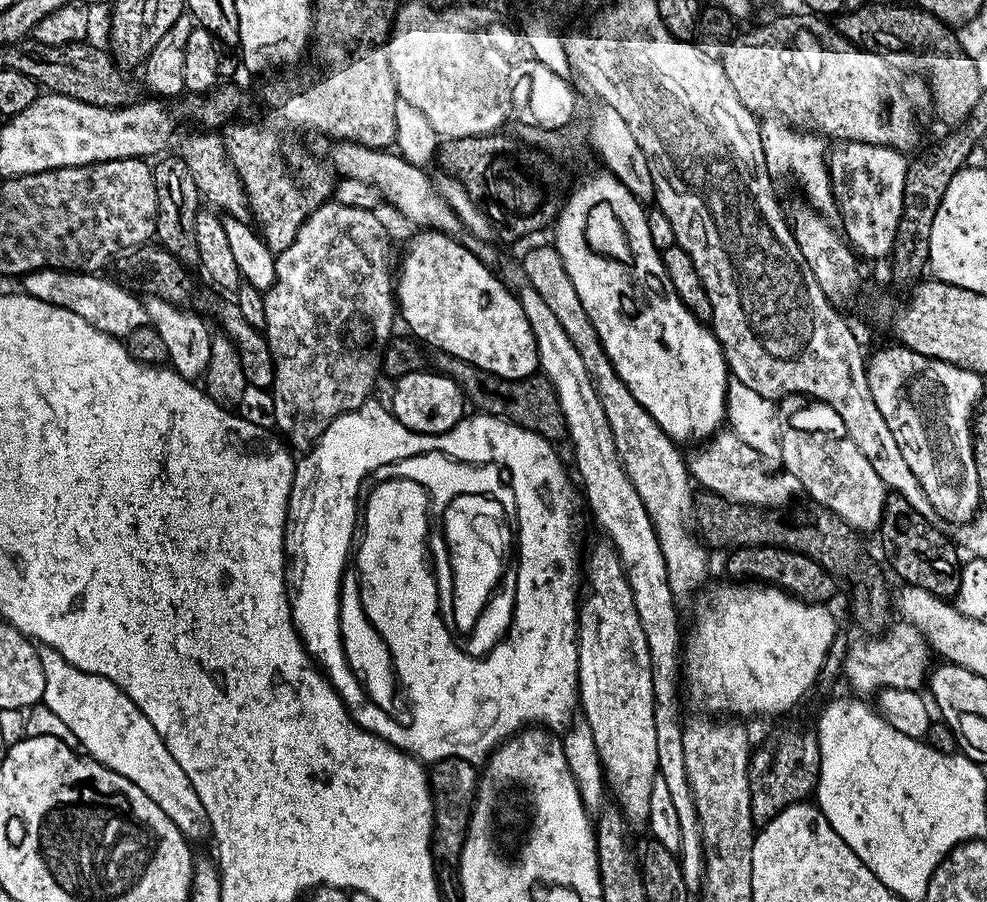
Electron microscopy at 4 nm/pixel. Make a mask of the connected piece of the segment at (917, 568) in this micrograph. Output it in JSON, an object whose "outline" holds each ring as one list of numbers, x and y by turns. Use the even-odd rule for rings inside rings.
{"outline":[[889,495,884,502,884,518,878,536,884,539,892,568,904,579,905,585,913,584,935,596,952,598,959,590,961,576,958,562,956,564,956,548,928,519,925,513,914,510,906,498]]}

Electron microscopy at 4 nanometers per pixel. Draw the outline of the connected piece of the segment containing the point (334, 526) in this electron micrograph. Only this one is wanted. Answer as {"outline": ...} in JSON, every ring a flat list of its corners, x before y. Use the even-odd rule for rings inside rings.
{"outline":[[375,402,363,404,358,410,347,412,338,417,334,422,330,422,330,426,325,430,320,439,303,453,304,457,299,457,296,460,296,473,294,474,294,482,290,490,290,498,288,499,288,528,284,532,284,555,286,557,286,575,288,577,288,591,292,602,292,621,294,626,300,631,300,639,304,641,305,648,318,661,319,667,322,669,325,676,331,680,332,685,336,687,336,692,342,698,342,702,348,707,348,712,354,717,357,724,364,728,367,732,374,732,376,736,380,736,383,740,388,740,398,748,404,749,405,752,416,757,421,762,435,762,437,760,445,760,451,756,457,756,463,760,471,760,473,762,487,761,488,757,492,755,494,749,501,742,508,739,509,736,521,731,525,726,543,726,549,730,564,730,572,723,574,717,578,712,578,705,580,703,580,679,578,678,578,621,580,618,580,610,578,607,578,592,576,596,576,571,581,571,582,568,582,552,576,549,576,500,572,497,572,484,568,481,568,476,564,473,564,468,560,465,560,460,556,457,554,449,548,445,549,441,545,437,539,436,538,433,532,432,528,428,523,428,517,424,511,424,509,420,499,420,497,416,485,416,483,414,468,414,463,420,457,422,448,432,443,432,437,436,430,434,422,434,410,430,406,426,402,426,402,422,398,422,395,416,387,407,384,408],[447,456,452,457,453,460,460,460,464,464,495,464,499,466,510,477,512,486,512,493,516,499,516,507,514,509,514,540,518,545,520,544,520,561,516,564,516,584,514,583,514,594,510,597,502,599,502,644,500,648,473,648,469,653,458,650,453,647,451,641,451,634,446,630,442,622,442,609,440,602,438,602,438,586,436,585,436,576,430,567,428,559,427,546,430,540,424,538,424,494,425,489,423,485,432,483,434,480,440,480,440,460,445,460]]}

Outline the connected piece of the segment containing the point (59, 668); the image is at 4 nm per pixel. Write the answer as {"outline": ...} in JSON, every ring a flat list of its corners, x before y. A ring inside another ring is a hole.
{"outline":[[51,650,41,651,40,660,44,664,43,707,48,707,72,731,71,739,93,760,122,774,122,778,130,778,138,790,154,798,154,802,166,810,166,818,170,818,189,841,207,837,208,815,198,794,194,794,194,786,190,786,190,778,186,778,182,766,174,762,170,750,166,750,166,742,162,742,158,730,150,726,146,714,142,714,116,681,78,670]]}

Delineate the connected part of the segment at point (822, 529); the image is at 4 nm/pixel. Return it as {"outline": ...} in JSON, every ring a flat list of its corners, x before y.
{"outline":[[704,494,696,502,696,528,709,545,717,544,723,550,763,544,804,553,823,566,839,583,841,580,848,587,853,614,864,623,865,633,875,633,876,624,889,623,888,611,891,613,894,608,890,592,888,596,888,584,884,581,883,570,864,553,861,533,851,528,847,520,829,508,811,507,805,512,794,513,792,520,787,520,780,516,784,514,776,510,754,508,747,504,736,504,717,494]]}

